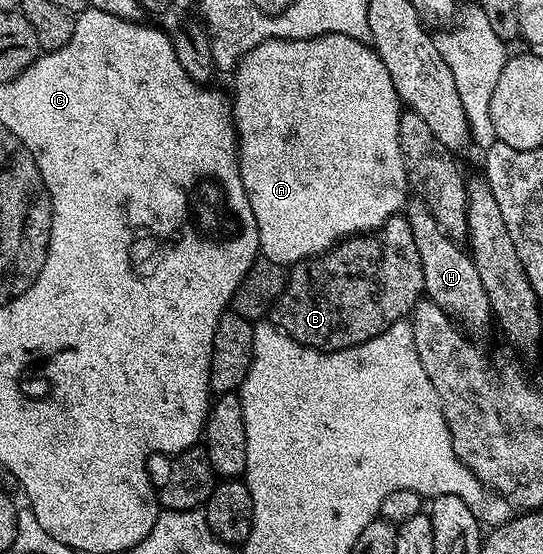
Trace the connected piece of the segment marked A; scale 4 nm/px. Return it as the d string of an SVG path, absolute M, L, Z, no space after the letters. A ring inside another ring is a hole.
M326 34L305 40L286 40L283 41L282 48L284 48L284 68L278 69L276 76L272 73L276 68L274 61L256 60L266 51L265 45L259 44L254 46L254 50L247 52L243 62L237 64L234 69L237 84L233 86L232 92L230 91L230 99L232 115L236 122L236 142L242 184L246 186L246 198L250 198L250 208L254 210L254 218L258 222L258 238L263 259L281 266L291 266L322 255L350 236L377 231L390 217L397 215L409 203L410 185L398 136L398 122L402 111L400 96L394 90L394 82L390 82L390 70L386 70L386 62L382 62L375 47L371 43L355 40L346 34ZM275 80L276 96L272 92L268 92L268 84L274 83ZM263 100L268 104L272 104L276 100L276 108L260 108L257 110L256 116L240 116L244 112L244 103L260 104Z

